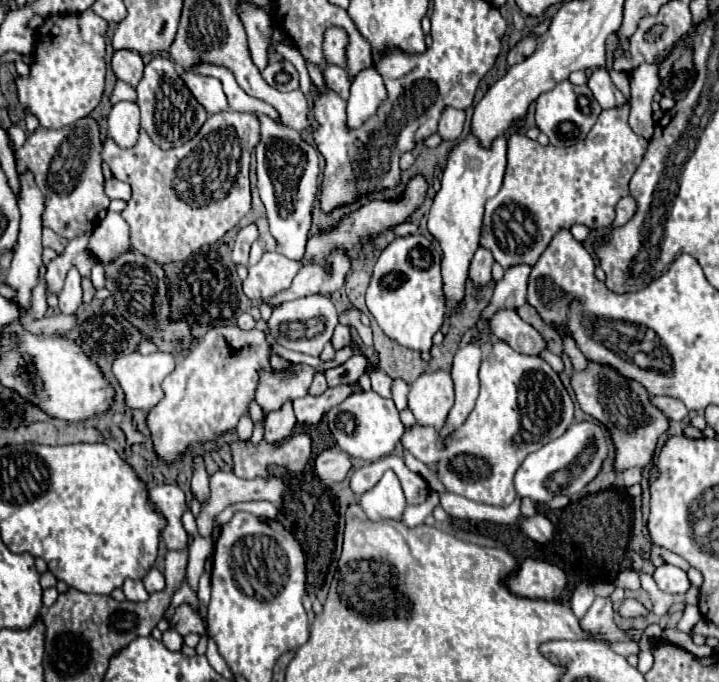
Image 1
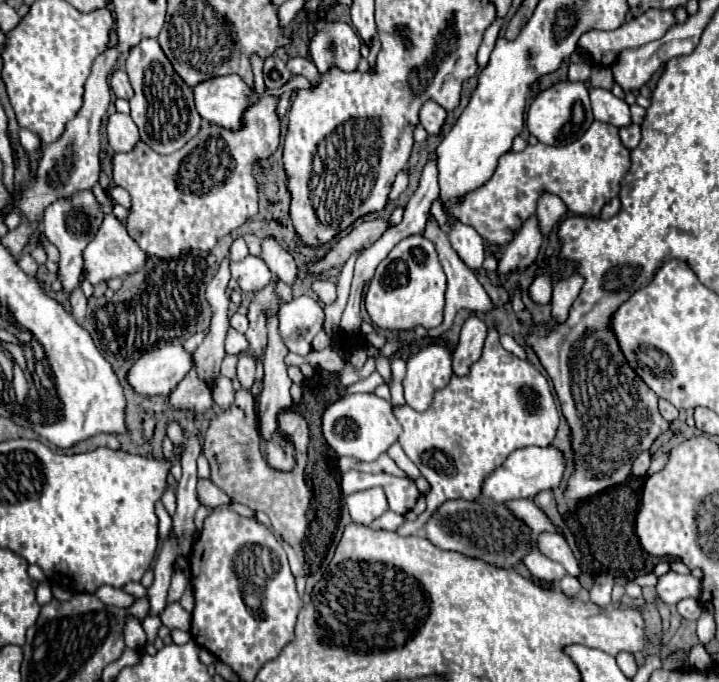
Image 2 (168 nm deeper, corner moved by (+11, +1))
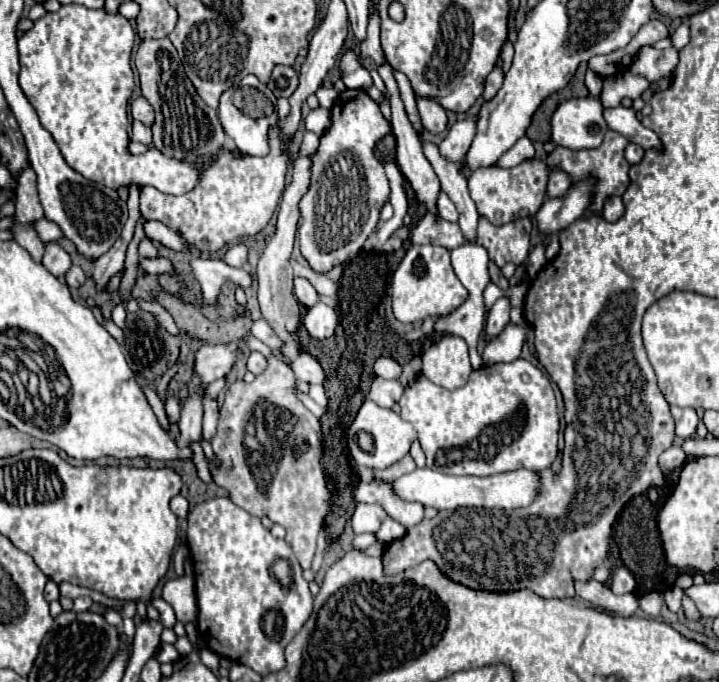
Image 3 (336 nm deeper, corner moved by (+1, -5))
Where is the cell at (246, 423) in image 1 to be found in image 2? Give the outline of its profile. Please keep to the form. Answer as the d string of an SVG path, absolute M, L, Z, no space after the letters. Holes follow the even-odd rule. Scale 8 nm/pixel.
M220 375L220 377L214 381L214 385L212 385L212 395L214 395L214 403L216 403L220 409L228 411L228 409L232 407L232 403L234 403L232 381Z

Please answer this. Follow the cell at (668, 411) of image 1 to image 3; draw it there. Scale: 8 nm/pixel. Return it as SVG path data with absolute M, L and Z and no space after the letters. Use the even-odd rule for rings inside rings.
M672 407L672 417L676 421L676 435L682 439L690 439L696 435L696 427L700 423L696 411L692 407Z

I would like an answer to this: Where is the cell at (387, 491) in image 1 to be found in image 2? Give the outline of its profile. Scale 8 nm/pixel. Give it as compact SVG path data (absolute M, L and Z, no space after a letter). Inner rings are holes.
M372 487L366 491L358 491L346 497L346 505L350 509L350 517L354 523L370 525L384 511L388 511L388 501L382 487Z

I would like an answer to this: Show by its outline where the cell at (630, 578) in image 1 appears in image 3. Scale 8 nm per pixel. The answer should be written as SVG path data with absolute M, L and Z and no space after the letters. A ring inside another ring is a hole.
M648 593L640 599L640 607L646 615L650 617L658 617L660 615L660 609L664 605L664 597L660 593Z

